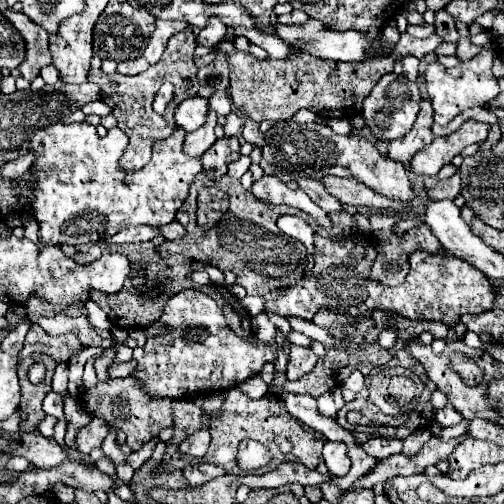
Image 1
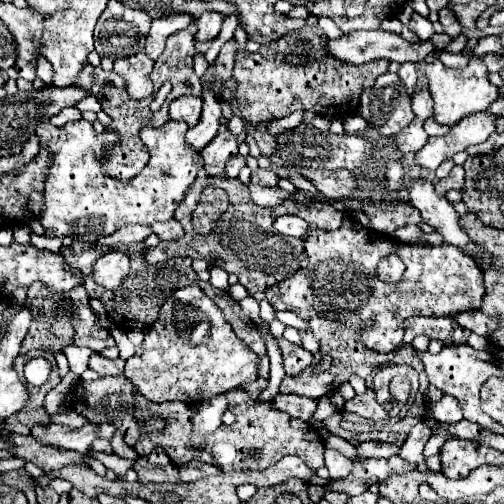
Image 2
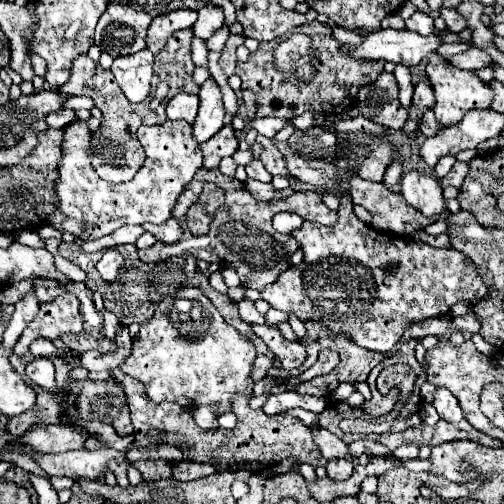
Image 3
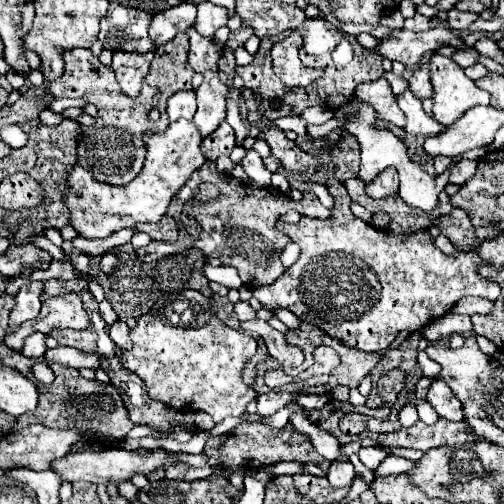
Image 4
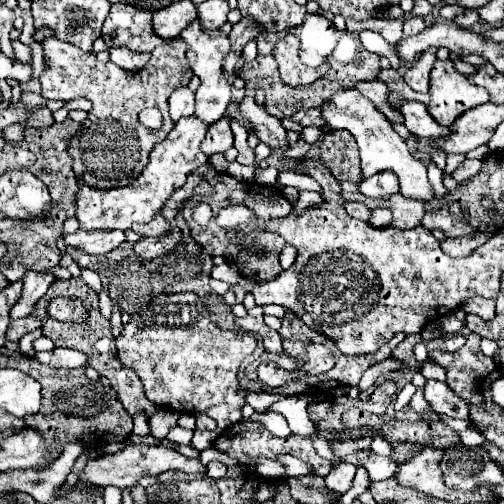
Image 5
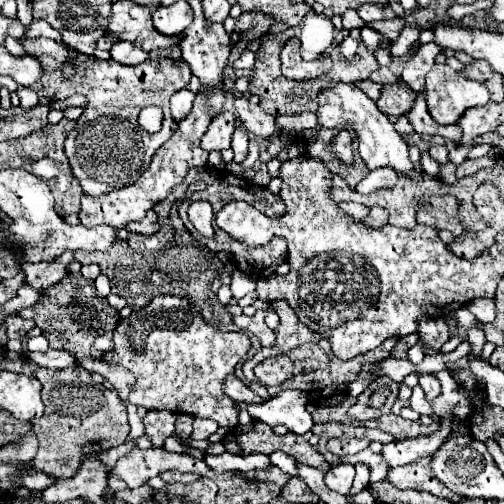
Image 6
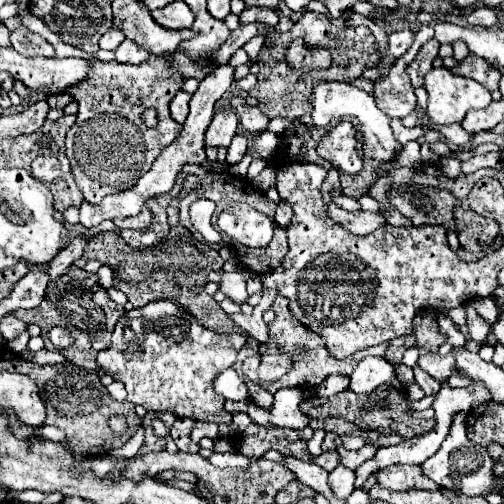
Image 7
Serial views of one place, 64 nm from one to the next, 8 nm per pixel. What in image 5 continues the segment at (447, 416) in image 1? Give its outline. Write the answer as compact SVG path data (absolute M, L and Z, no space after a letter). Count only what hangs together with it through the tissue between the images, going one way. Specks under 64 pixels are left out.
M426 380L426 400L428 404L438 412L438 414L446 414L450 418L460 418L460 420L468 420L470 412L466 402L456 396L444 382L438 380Z

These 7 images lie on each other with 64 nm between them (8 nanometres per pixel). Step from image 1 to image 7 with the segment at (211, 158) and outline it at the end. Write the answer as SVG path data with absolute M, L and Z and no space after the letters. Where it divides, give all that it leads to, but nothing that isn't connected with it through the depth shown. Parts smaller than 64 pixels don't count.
M220 110L214 114L208 130L206 130L206 146L228 146L232 136L236 134L238 128L238 116L234 112Z

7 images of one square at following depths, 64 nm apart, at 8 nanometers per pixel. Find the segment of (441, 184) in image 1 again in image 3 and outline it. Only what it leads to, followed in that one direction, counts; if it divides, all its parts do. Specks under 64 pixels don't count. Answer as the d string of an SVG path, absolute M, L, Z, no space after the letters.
M456 162L452 166L452 170L448 172L448 176L442 178L442 186L456 186L456 188L460 188L464 178L466 178L466 174L468 174L468 162Z

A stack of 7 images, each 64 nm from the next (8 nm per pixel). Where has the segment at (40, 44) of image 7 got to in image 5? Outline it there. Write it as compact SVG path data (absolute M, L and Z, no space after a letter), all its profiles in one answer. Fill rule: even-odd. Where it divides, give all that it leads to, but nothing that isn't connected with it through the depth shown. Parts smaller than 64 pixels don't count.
M44 38L40 44L44 50L44 70L40 76L42 96L50 100L80 96L92 100L88 118L84 120L80 132L72 136L68 146L68 152L74 158L74 174L90 188L116 188L132 184L146 168L152 148L160 144L174 126L168 114L168 96L176 88L186 86L194 76L184 56L186 44L176 38L166 46L156 48L144 70L134 74L127 74L114 62L100 62L95 53L82 52L80 48L56 38ZM150 106L158 106L164 114L164 126L156 132L146 130L138 122L140 110Z

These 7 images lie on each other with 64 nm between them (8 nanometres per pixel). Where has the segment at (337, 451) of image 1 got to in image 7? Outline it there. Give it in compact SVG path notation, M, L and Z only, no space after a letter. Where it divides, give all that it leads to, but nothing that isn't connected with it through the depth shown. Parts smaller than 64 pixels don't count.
M336 466L328 476L328 486L332 488L334 496L346 500L354 492L354 472L346 466Z

